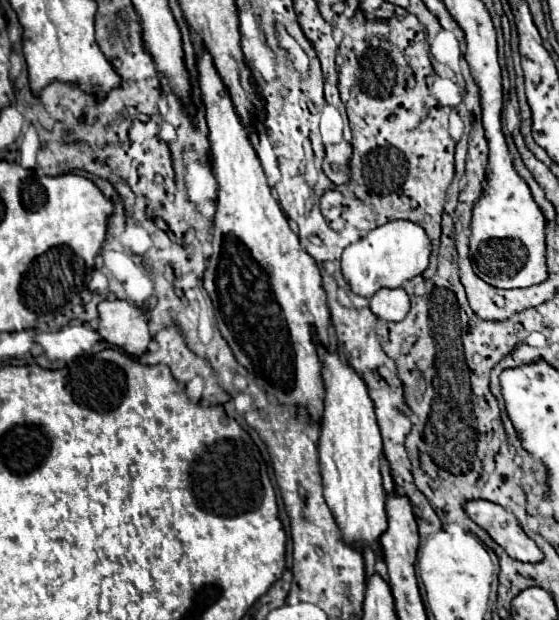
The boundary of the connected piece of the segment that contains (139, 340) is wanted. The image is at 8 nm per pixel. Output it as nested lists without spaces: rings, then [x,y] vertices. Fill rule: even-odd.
[[[103,300],[97,306],[99,310],[99,336],[125,350],[129,356],[141,356],[151,342],[147,316],[135,304],[125,300]]]

